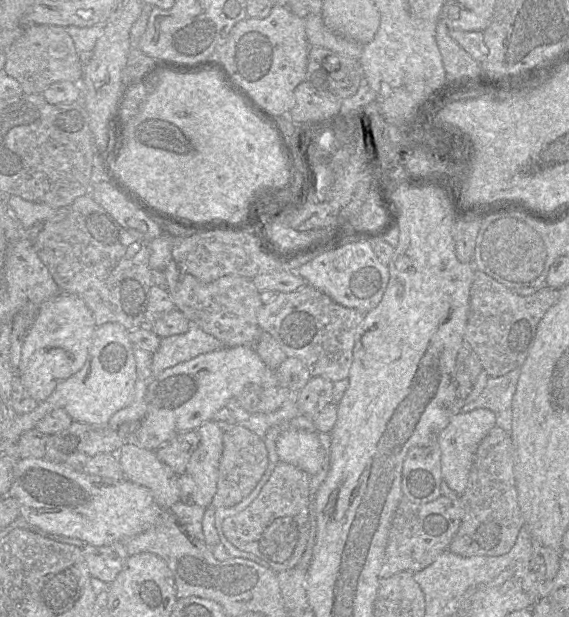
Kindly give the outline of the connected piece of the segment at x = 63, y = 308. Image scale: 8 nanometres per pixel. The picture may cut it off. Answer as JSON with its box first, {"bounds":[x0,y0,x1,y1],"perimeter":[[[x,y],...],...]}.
{"bounds":[16,291,96,404],"perimeter":[[[60,291],[56,297],[40,305],[37,317],[26,334],[16,372],[35,401],[39,404],[45,401],[58,384],[84,366],[96,327],[91,310],[73,294]]]}

